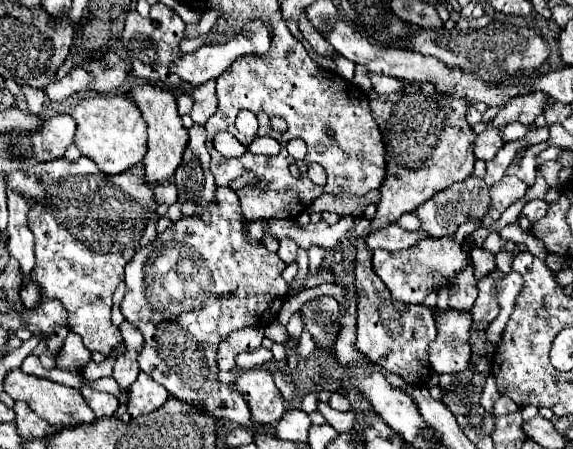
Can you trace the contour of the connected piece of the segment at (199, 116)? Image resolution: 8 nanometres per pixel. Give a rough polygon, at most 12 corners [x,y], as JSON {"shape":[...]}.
{"shape":[[216,82],[192,92],[192,120],[204,124],[216,110]]}

